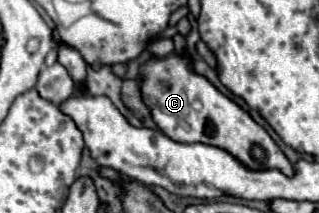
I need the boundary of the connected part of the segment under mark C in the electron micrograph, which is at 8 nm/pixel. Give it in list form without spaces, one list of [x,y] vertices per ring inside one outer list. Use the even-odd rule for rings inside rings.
[[[187,47],[183,53],[173,51],[161,59],[151,57],[145,61],[139,67],[139,87],[155,125],[173,141],[215,145],[229,151],[249,169],[281,169],[285,175],[293,175],[289,159],[271,139],[271,135],[259,123],[255,123],[245,109],[215,89],[209,79],[193,71]]]

